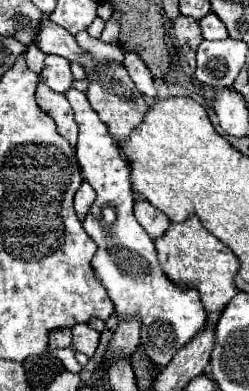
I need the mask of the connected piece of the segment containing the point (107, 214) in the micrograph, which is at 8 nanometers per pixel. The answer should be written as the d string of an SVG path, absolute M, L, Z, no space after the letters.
M72 86L66 92L66 98L74 108L76 122L80 126L80 136L76 144L78 164L82 168L84 180L90 182L96 190L96 200L82 222L88 236L98 244L98 250L92 258L92 268L98 280L106 286L108 296L114 302L116 314L120 318L132 318L136 314L140 316L144 324L140 346L144 348L146 356L154 364L166 366L176 350L184 348L196 334L204 330L206 310L194 288L178 288L164 276L156 258L152 238L134 218L130 168L128 162L122 158L120 148L116 148L116 142L110 138L106 124L98 118L98 114L92 112L84 92Z

